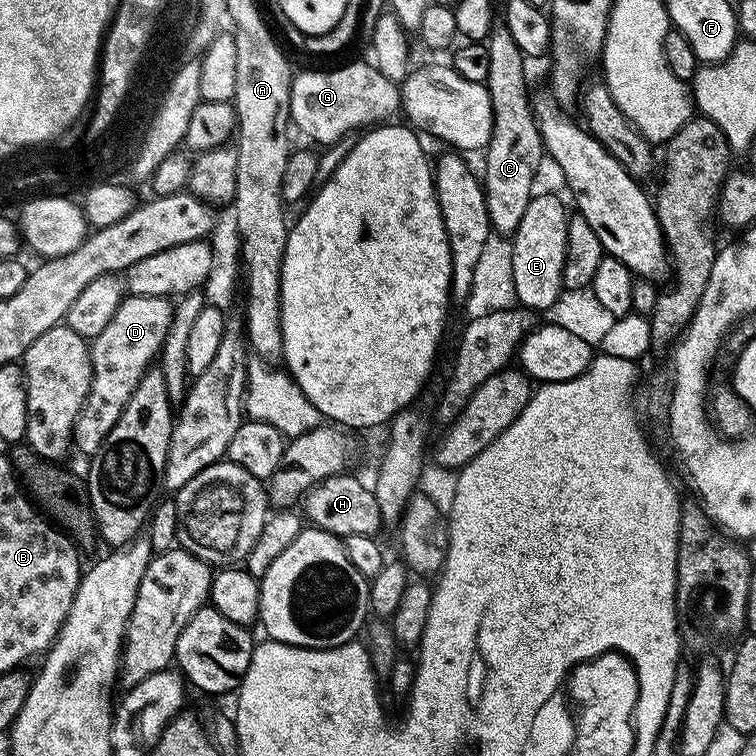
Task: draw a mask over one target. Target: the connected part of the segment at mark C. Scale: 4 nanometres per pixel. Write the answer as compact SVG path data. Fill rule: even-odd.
M505 26L493 27L492 32L489 33L487 38L488 53L490 54L490 74L486 81L488 85L488 93L490 94L490 102L492 103L492 109L494 110L494 126L492 127L492 137L488 143L484 156L484 176L482 172L482 183L484 185L484 201L488 207L488 222L493 229L496 228L500 232L508 232L507 234L515 233L516 227L522 222L522 214L526 214L526 206L532 201L531 183L534 179L534 172L538 167L539 162L543 160L546 155L544 151L544 139L540 137L540 126L536 118L536 112L532 108L533 97L528 96L528 76L524 73L524 63L526 63L526 57L520 52L518 45L510 36L510 30Z

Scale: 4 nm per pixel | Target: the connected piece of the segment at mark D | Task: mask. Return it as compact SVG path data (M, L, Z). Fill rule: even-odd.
M125 295L120 304L114 310L100 334L90 340L90 351L92 353L92 385L88 390L88 397L84 408L80 411L74 429L75 447L80 447L85 454L91 454L100 449L106 434L118 422L130 394L134 394L136 384L143 378L150 365L157 359L158 353L164 343L168 327L172 321L173 305L163 296L133 296Z

